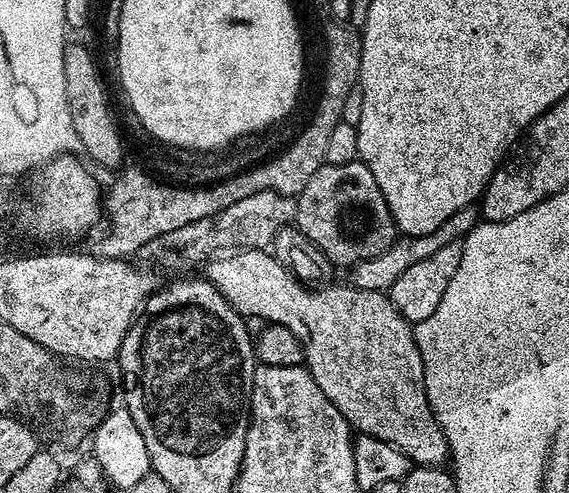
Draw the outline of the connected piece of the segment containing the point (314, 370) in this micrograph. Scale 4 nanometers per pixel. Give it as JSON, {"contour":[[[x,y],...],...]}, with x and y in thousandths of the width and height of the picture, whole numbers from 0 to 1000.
{"contour":[[[411,507],[408,513],[388,513],[367,525],[360,544],[364,546],[357,550],[359,564],[367,568],[367,576],[373,578],[422,639],[427,643],[446,639],[448,645],[459,647],[457,651],[464,651],[466,655],[489,655],[504,667],[511,667],[511,675],[518,675],[518,684],[525,684],[525,692],[536,710],[534,742],[540,746],[543,763],[554,773],[554,781],[561,781],[561,789],[568,789],[568,797],[575,797],[575,805],[589,822],[589,830],[596,830],[596,838],[603,838],[603,846],[613,856],[615,868],[619,868],[622,876],[650,882],[652,886],[666,886],[666,895],[680,895],[680,903],[694,903],[694,911],[707,915],[726,941],[736,947],[780,949],[784,941],[791,937],[786,886],[779,878],[779,870],[772,862],[772,854],[764,846],[764,838],[750,813],[743,724],[736,716],[736,700],[726,682],[728,657],[719,655],[705,641],[701,627],[694,627],[694,619],[685,611],[682,596],[668,590],[640,590],[619,578],[605,578],[606,582],[564,578],[552,586],[548,580],[531,574],[494,527],[483,523],[471,507]]]}

